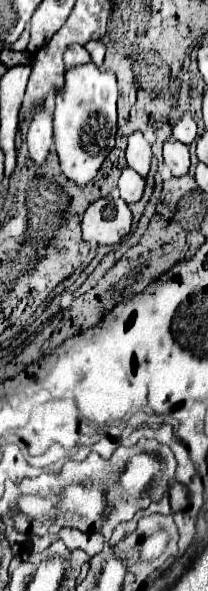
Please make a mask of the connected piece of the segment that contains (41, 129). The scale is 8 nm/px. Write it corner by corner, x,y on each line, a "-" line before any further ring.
47,97
43,107
35,111
31,127
27,131
27,147
35,165
45,165
47,155
53,147
53,105
55,97

